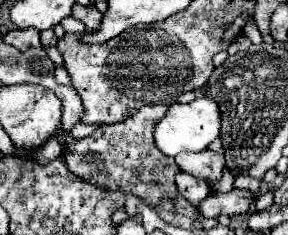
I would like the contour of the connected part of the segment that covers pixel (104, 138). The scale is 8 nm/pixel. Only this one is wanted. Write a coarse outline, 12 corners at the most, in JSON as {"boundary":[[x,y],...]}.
{"boundary":[[144,106],[64,144],[86,184],[150,208],[176,198],[174,158],[152,142],[166,106]]}

